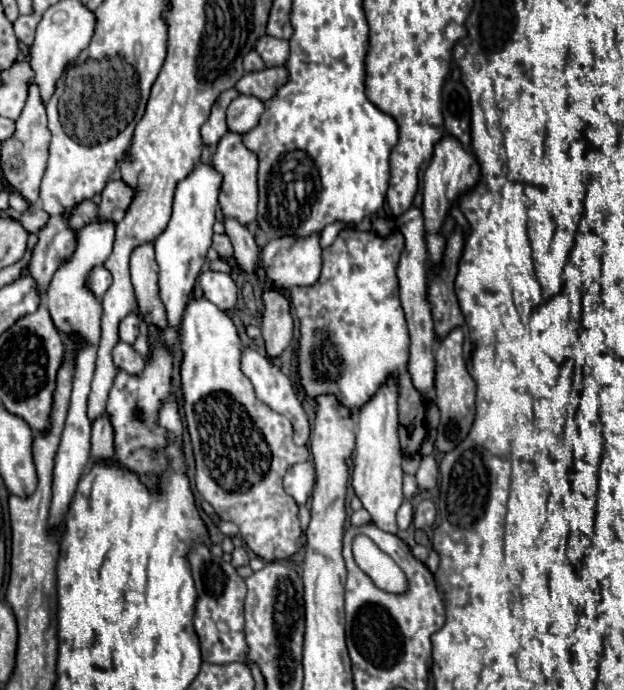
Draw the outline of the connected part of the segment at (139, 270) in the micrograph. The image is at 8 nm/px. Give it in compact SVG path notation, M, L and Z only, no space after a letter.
M153 244L139 246L131 254L131 282L135 288L139 316L147 322L147 326L165 330L167 328L167 312L165 312L165 304L159 300L157 272L159 272L159 268L155 262Z

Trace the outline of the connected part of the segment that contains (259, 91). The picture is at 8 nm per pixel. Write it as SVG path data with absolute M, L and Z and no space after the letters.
M285 66L277 68L265 68L261 72L249 72L237 82L237 90L240 94L249 94L259 100L269 100L279 86L287 82L287 70Z

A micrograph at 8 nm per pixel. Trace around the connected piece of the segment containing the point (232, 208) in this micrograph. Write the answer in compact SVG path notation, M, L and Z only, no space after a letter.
M227 132L217 144L213 166L223 174L223 186L219 194L219 206L223 216L235 218L243 226L247 226L257 216L257 156L243 146L239 134Z

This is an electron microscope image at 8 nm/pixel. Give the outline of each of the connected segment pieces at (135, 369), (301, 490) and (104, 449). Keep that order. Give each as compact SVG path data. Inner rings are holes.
M119 342L115 348L113 348L113 362L117 368L129 372L129 374L139 374L145 366L145 358L141 358L131 344L125 344L125 342Z
M301 462L301 464L291 466L285 474L283 486L285 486L285 492L289 496L293 496L299 506L305 506L311 492L313 492L313 486L315 486L315 468L313 468L313 464L311 462Z
M101 416L93 422L91 432L91 464L97 464L99 460L111 460L115 454L113 448L113 428L109 424L109 416Z

